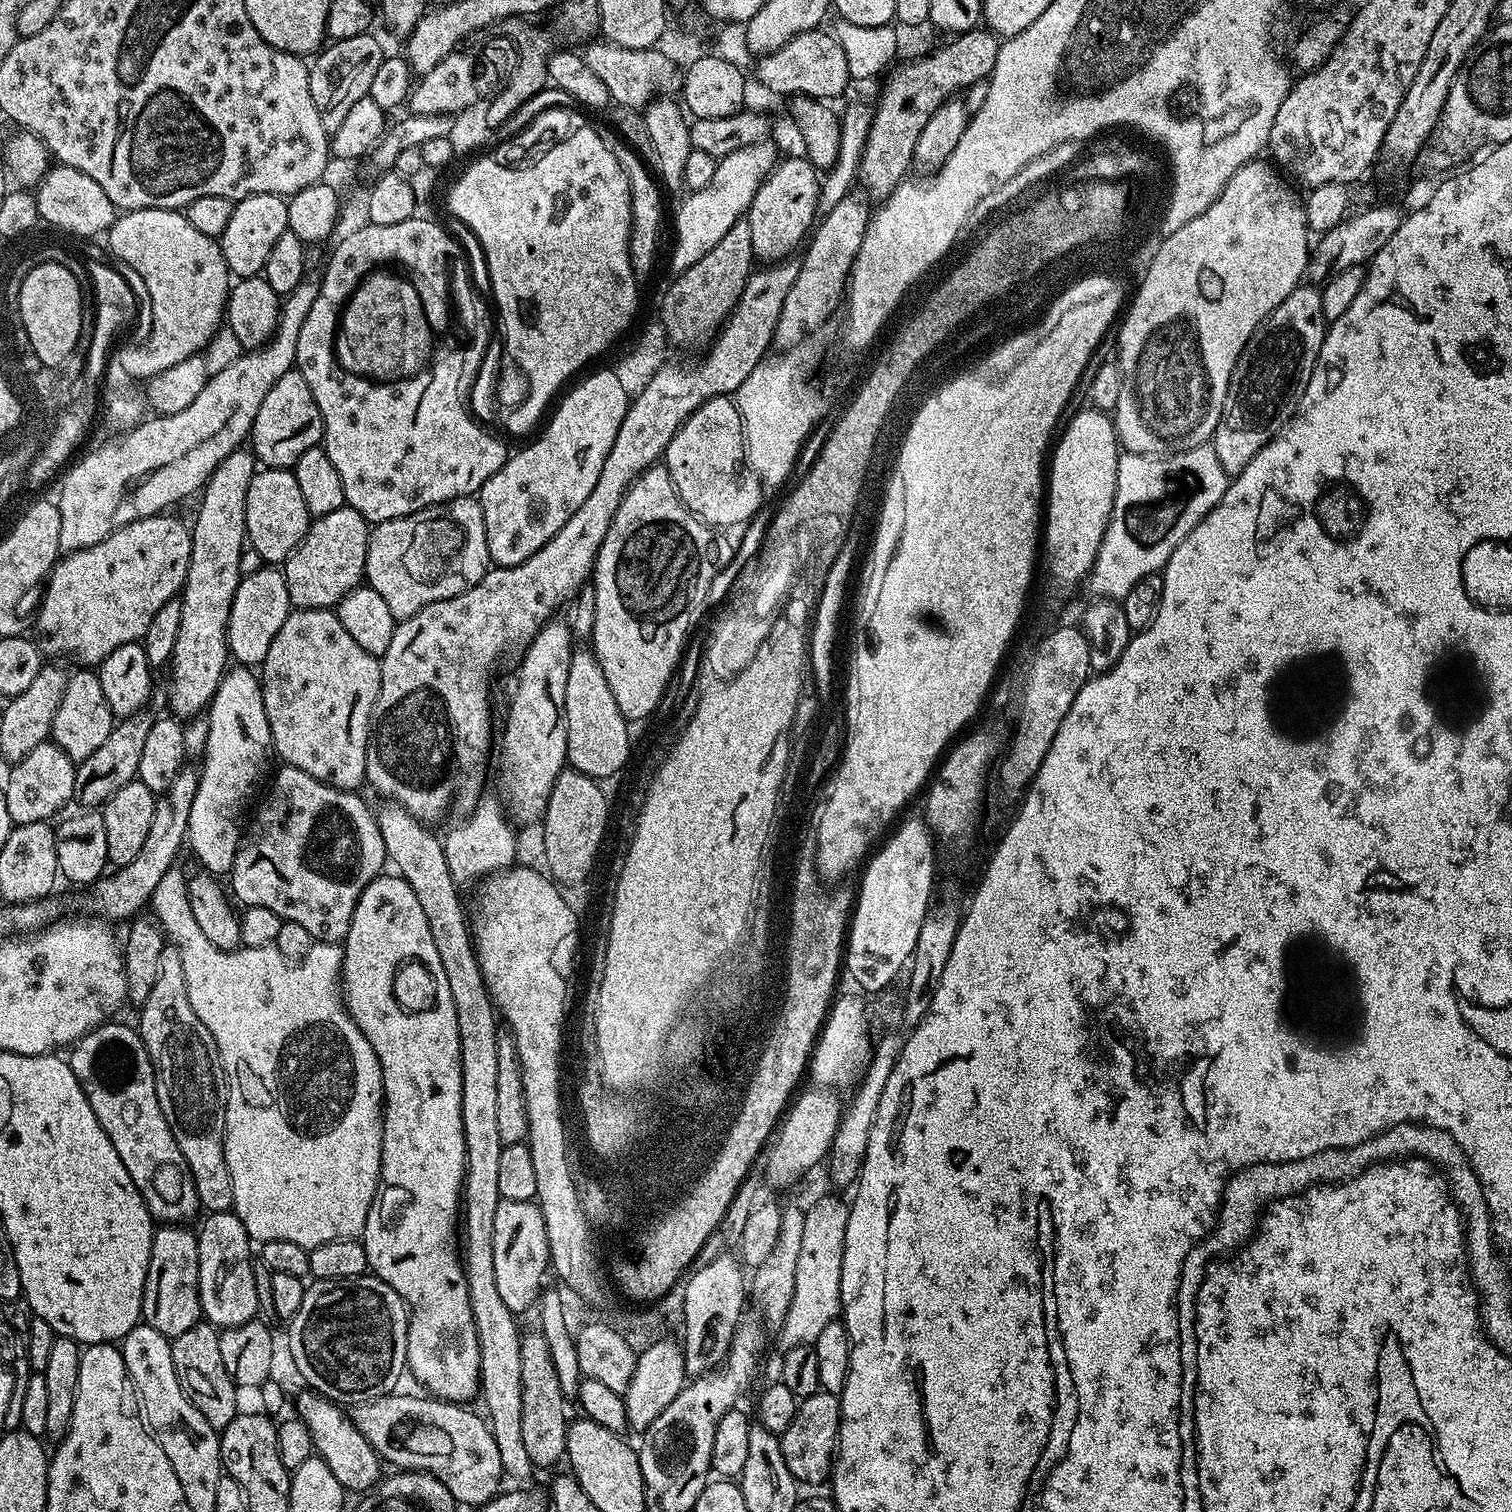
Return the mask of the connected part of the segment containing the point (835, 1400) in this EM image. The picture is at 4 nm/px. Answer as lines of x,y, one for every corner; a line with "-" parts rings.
823,1390
803,1397
796,1405
796,1413
790,1426
779,1436
782,1446
782,1458
786,1458
786,1467
792,1477
801,1485
820,1484
832,1475
832,1461
836,1458
836,1443
840,1441
840,1398
837,1393

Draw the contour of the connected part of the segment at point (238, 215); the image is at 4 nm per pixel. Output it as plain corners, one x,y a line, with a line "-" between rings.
254,194
241,200
235,201
230,214
230,222
226,230
218,238
222,258
226,258
226,266
233,277
243,278
245,276
259,276
263,273
266,257
270,255
270,249
282,234
288,231
288,202
285,197
274,194

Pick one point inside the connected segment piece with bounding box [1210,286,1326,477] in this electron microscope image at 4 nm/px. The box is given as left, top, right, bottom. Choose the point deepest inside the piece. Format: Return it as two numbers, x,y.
1270,376

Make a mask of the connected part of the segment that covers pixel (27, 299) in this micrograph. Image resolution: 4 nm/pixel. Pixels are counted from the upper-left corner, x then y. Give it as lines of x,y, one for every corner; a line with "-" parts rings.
33,263
21,282
19,308
22,326
34,354
45,369
59,369
63,359
76,348
82,327
82,295
78,280
60,264

